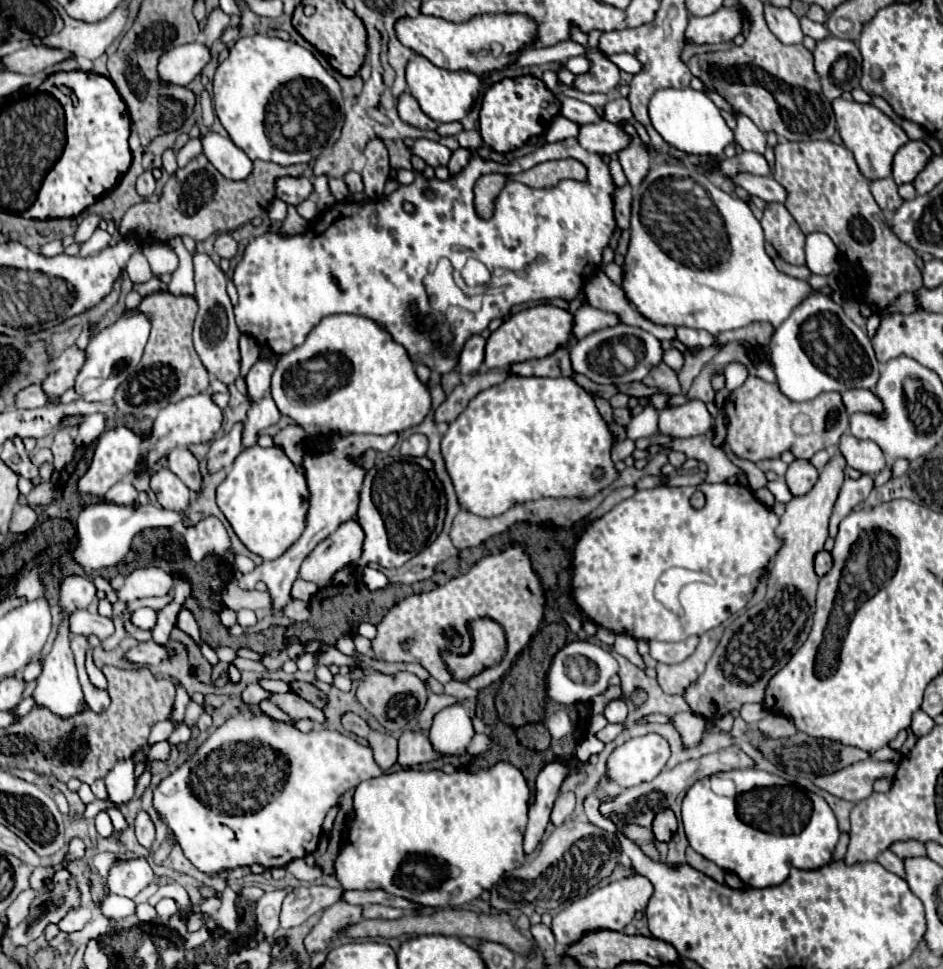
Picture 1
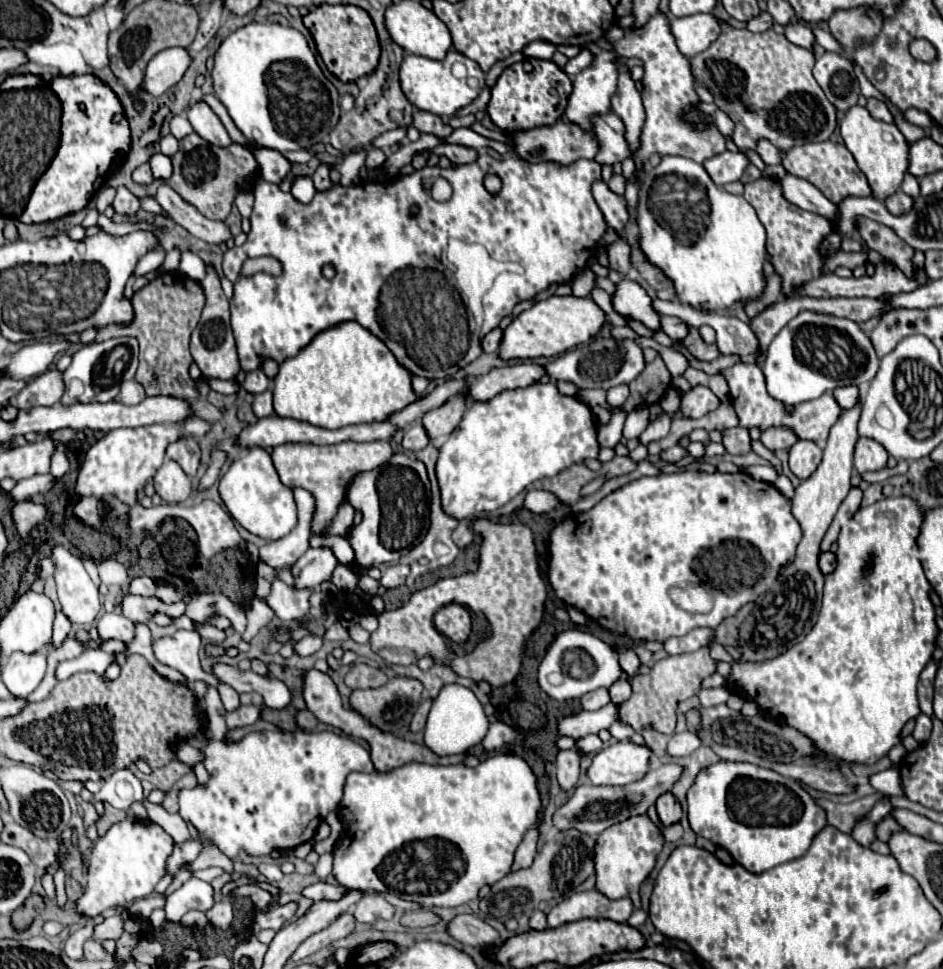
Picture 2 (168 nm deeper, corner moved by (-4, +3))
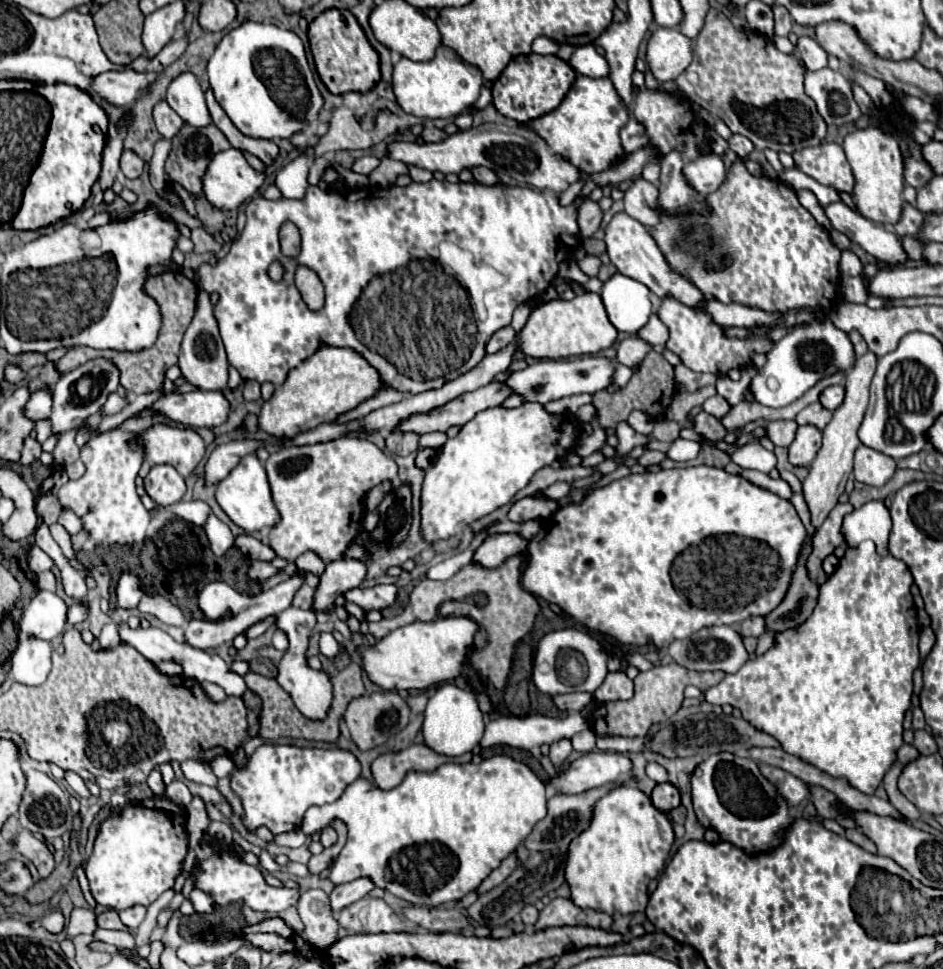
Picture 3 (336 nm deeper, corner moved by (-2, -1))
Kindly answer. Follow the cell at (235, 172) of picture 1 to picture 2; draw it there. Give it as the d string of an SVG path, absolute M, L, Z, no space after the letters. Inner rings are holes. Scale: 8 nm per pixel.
M196 103L188 107L188 121L192 123L194 131L216 147L230 147L232 139L228 137L222 121L214 115L214 111L206 103Z

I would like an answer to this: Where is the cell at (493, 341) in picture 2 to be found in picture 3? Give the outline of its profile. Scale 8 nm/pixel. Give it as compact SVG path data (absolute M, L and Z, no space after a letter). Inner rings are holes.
M504 327L504 329L500 329L500 331L496 331L496 333L492 335L492 339L490 339L488 345L486 345L486 351L488 351L488 353L496 353L496 351L504 349L506 345L510 345L514 339L516 339L514 329L512 329L512 327Z

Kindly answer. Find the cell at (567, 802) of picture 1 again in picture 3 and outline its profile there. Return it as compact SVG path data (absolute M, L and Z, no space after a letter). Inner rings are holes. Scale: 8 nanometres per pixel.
M560 739L560 741L550 745L550 759L556 765L556 769L562 769L562 763L570 755L570 751L572 751L570 739Z

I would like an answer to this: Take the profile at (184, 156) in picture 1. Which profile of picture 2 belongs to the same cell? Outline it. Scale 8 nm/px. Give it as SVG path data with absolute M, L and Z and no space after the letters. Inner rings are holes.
M178 115L178 117L174 117L174 119L170 121L170 129L172 129L172 135L174 135L176 139L184 139L186 135L194 133L194 129L192 129L190 121L186 119L186 115Z

